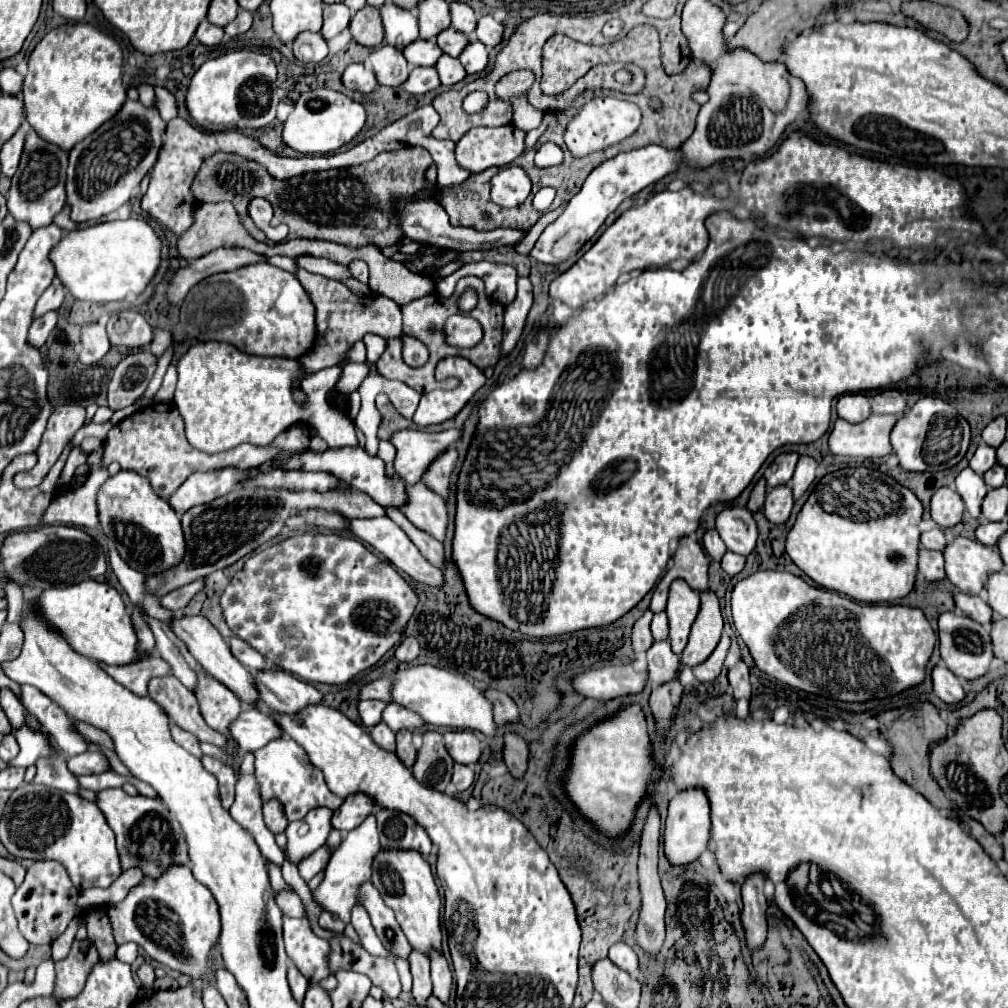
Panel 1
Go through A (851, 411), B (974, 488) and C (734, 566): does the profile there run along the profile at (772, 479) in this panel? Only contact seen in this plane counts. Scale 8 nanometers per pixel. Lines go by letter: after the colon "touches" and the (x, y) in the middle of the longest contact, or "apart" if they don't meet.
A: apart
B: apart
C: apart

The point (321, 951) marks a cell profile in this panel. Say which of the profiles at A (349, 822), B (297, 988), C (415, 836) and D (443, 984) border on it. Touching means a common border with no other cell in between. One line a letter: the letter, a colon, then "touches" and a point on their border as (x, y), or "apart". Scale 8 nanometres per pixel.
A: apart
B: touches (300, 971)
C: apart
D: apart

